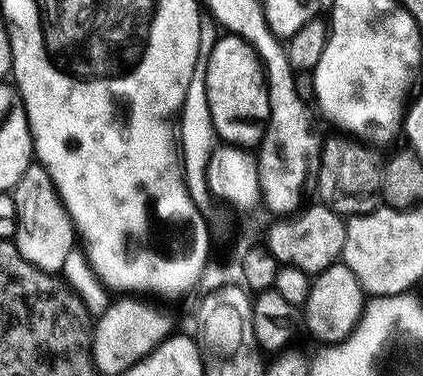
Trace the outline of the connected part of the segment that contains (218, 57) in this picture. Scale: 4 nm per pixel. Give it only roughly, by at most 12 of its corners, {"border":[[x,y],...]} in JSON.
{"border":[[240,36],[208,59],[217,137],[257,147],[270,119],[266,72]]}

